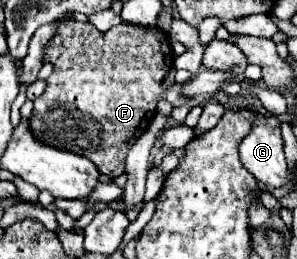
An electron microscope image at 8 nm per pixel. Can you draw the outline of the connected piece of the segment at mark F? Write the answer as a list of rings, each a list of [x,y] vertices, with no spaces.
[[[65,21],[47,41],[43,61],[53,65],[53,73],[47,77],[45,93],[35,99],[31,119],[35,137],[87,157],[111,179],[119,177],[129,145],[157,111],[161,83],[173,65],[167,33],[129,23],[101,33],[91,23]]]

